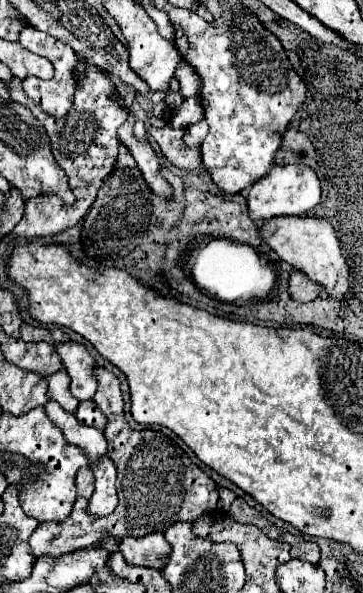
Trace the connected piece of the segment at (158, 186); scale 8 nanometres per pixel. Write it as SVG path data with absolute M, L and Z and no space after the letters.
M128 119L120 131L118 131L118 137L122 141L122 145L126 145L126 149L132 153L132 157L136 159L146 183L150 185L150 189L160 195L160 197L168 197L172 195L172 187L168 183L164 183L162 175L158 173L158 157L156 153L152 151L150 143L148 141L140 141L136 135L134 135L134 119Z

